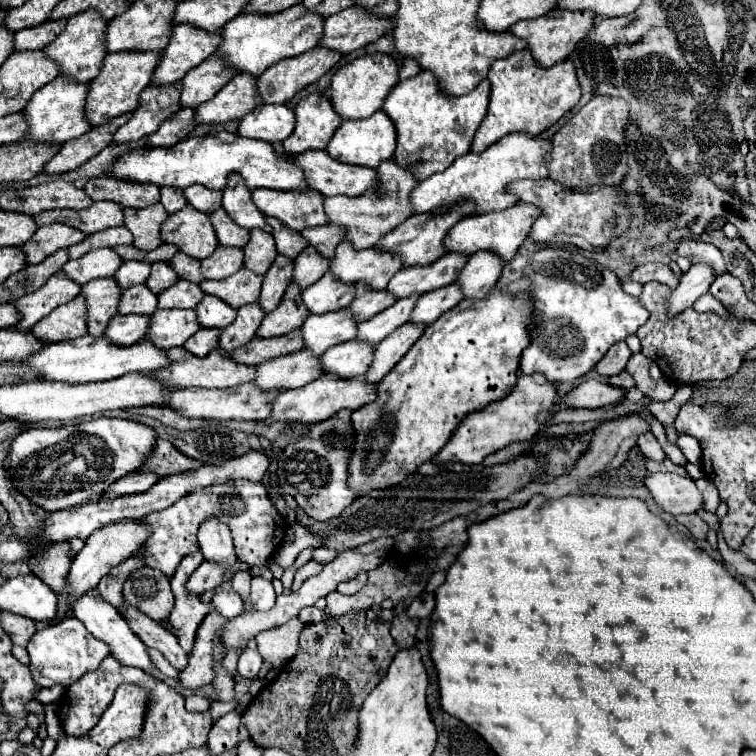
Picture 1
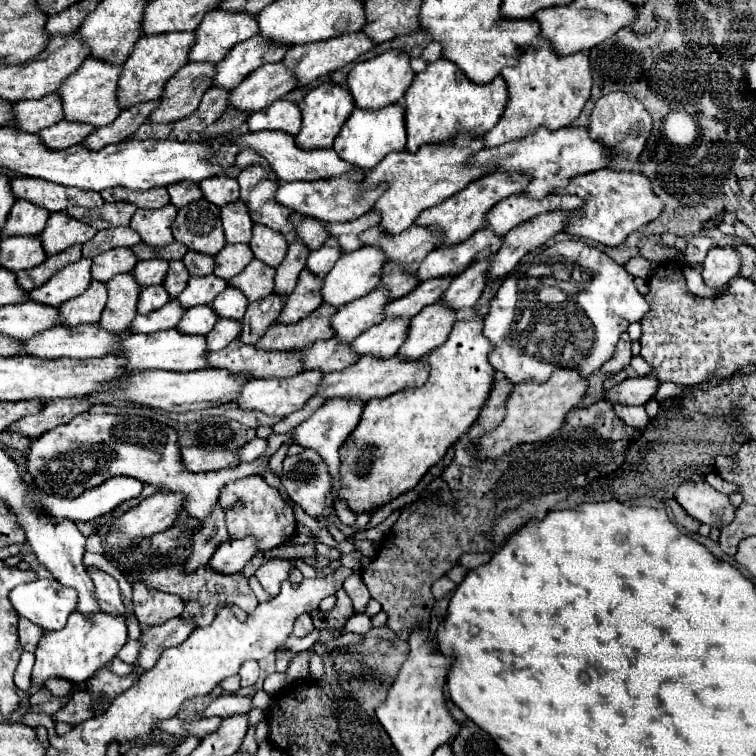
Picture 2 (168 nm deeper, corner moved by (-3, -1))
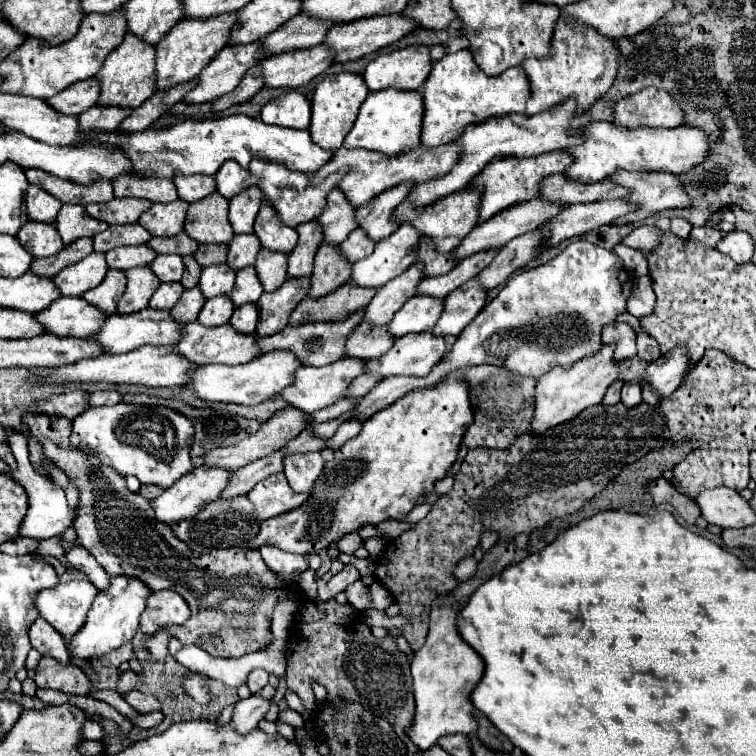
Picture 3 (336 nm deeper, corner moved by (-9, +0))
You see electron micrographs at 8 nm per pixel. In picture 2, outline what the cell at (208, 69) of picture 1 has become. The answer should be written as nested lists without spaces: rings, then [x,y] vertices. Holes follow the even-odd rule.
[[[252,36],[236,44],[222,62],[218,62],[218,74],[214,86],[224,86],[234,90],[252,70],[260,68],[266,62],[280,62],[288,52],[286,44],[272,44],[268,38]]]

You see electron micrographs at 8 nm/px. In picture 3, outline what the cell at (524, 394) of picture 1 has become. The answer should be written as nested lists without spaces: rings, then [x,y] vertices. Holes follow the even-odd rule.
[[[604,345],[598,353],[594,353],[592,357],[586,357],[582,361],[576,361],[570,369],[554,367],[546,375],[538,377],[536,409],[534,409],[534,417],[530,423],[532,433],[542,433],[550,427],[556,427],[564,421],[574,419],[588,407],[602,403],[602,397],[604,397],[606,389],[610,387],[610,383],[614,383],[618,379],[618,367],[616,367],[612,353],[614,353],[614,345]]]

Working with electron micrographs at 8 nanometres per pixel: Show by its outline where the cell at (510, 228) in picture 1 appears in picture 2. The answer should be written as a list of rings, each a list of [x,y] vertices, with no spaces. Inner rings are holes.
[[[516,194],[516,196],[504,198],[502,202],[496,204],[496,208],[488,212],[486,226],[492,228],[498,236],[504,236],[514,226],[530,220],[532,216],[552,212],[552,210],[576,210],[582,206],[584,206],[584,200],[570,194],[564,194],[564,196],[552,194],[542,200],[532,200],[526,194]]]

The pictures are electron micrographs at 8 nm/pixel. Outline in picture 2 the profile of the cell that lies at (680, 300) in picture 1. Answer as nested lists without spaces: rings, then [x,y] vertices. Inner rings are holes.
[[[716,246],[708,252],[706,260],[704,260],[704,282],[710,288],[724,288],[730,278],[738,276],[740,272],[740,256],[736,252],[736,248],[732,246]]]

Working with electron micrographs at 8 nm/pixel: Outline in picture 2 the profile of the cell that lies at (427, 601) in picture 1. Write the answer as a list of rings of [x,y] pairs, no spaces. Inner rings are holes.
[[[442,576],[434,586],[432,586],[432,592],[434,592],[434,598],[438,600],[438,598],[442,598],[444,594],[448,594],[448,592],[452,592],[456,588],[456,584],[450,580],[450,578],[446,578],[446,576]]]

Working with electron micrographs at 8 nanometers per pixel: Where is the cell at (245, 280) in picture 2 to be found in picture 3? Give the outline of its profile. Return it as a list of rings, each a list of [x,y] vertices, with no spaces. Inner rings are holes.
[[[260,249],[254,269],[264,291],[276,291],[286,281],[286,255]]]

